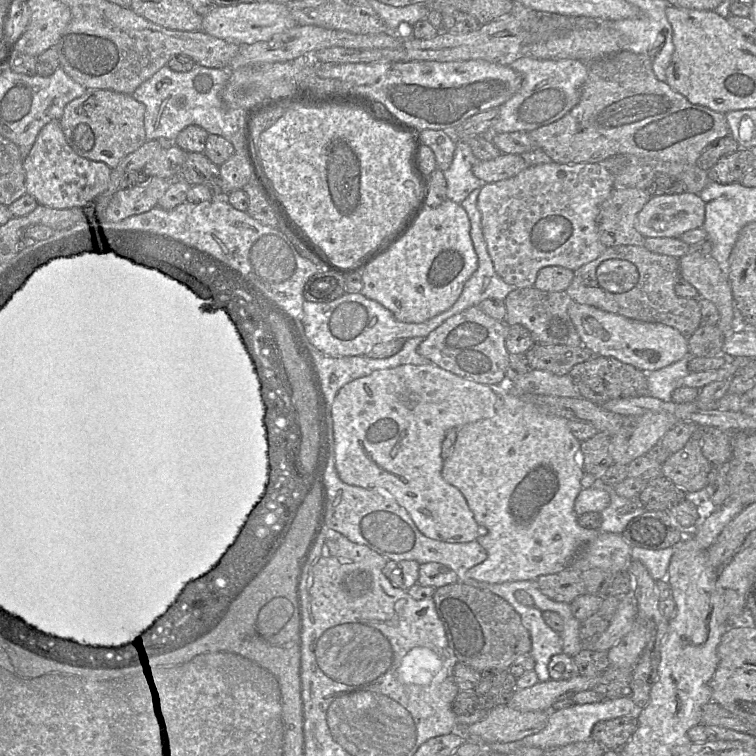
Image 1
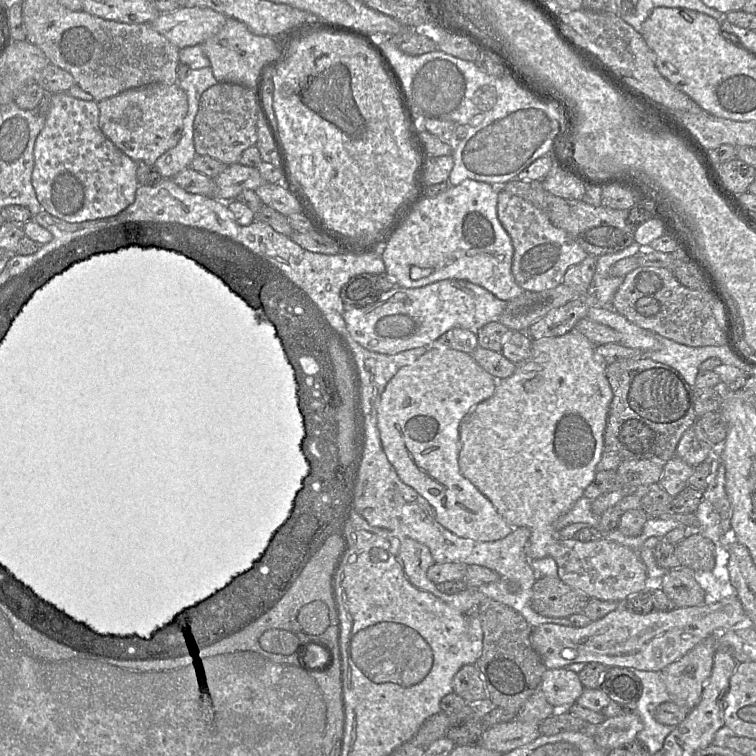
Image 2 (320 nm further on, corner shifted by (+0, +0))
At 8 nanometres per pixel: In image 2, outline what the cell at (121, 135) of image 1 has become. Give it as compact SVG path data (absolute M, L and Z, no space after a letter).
M177 83L149 84L99 101L98 107L99 126L104 135L133 161L154 165L161 155L178 144L188 102Z

